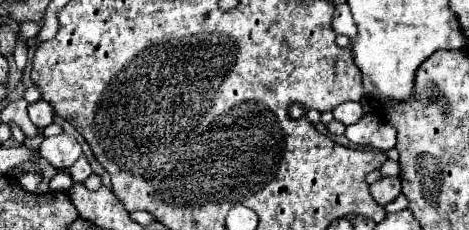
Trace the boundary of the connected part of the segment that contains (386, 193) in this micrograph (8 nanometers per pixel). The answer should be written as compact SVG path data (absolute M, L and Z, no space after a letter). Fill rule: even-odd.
M383 177L381 181L377 181L377 183L371 185L371 195L373 195L373 199L375 199L379 205L383 205L383 207L385 207L387 203L395 201L397 195L399 195L399 191L401 191L401 179L399 179L399 177Z

